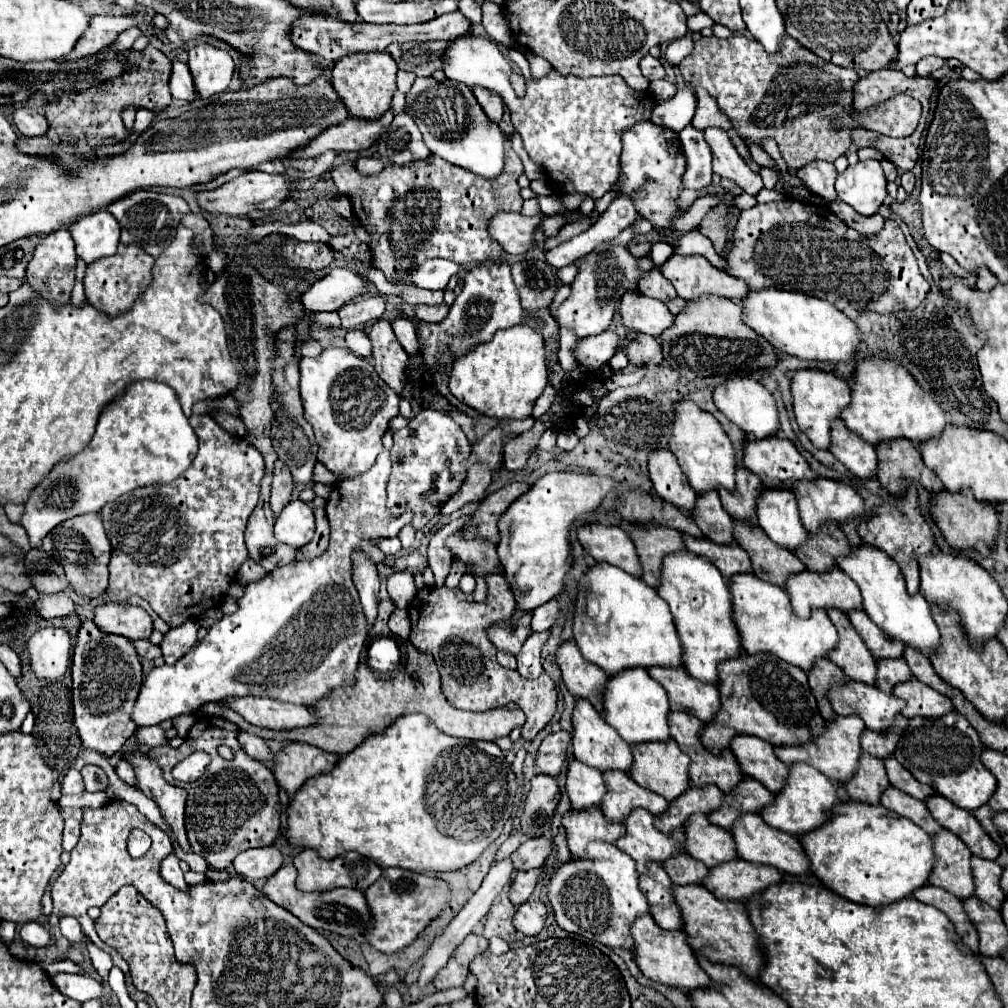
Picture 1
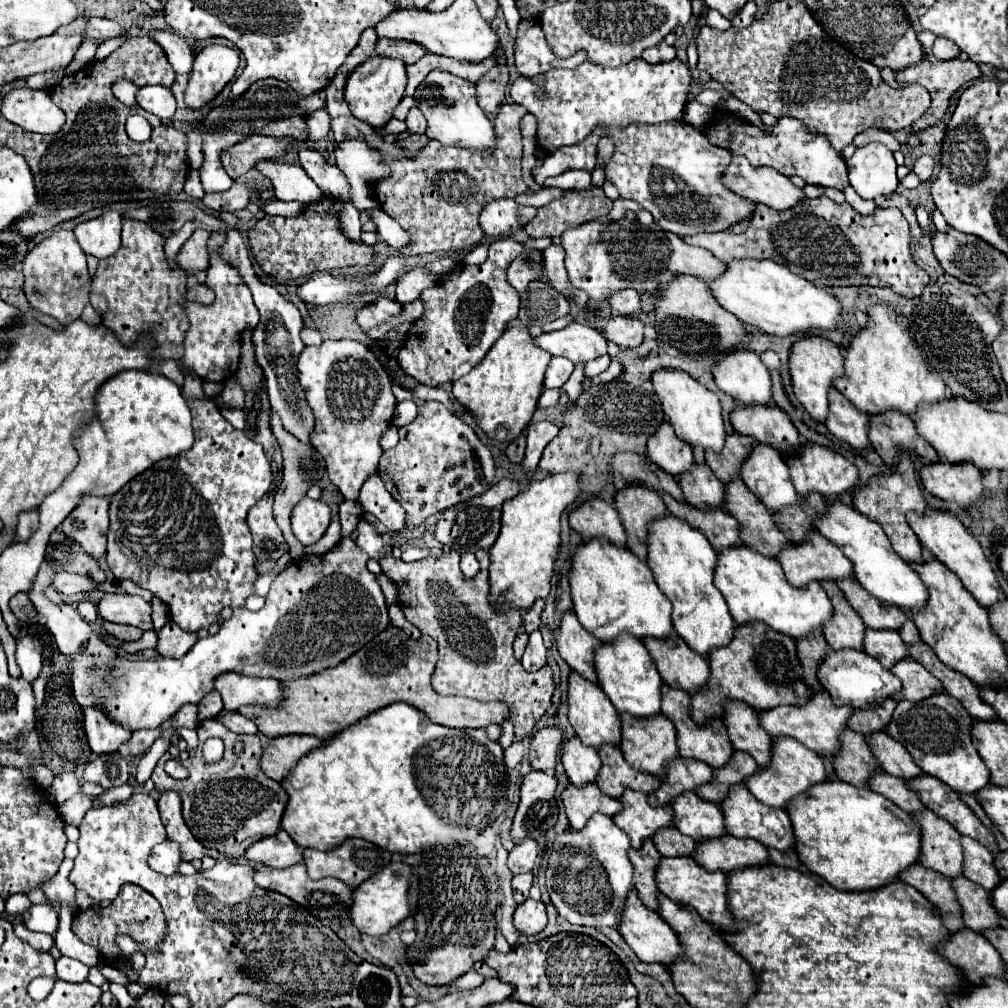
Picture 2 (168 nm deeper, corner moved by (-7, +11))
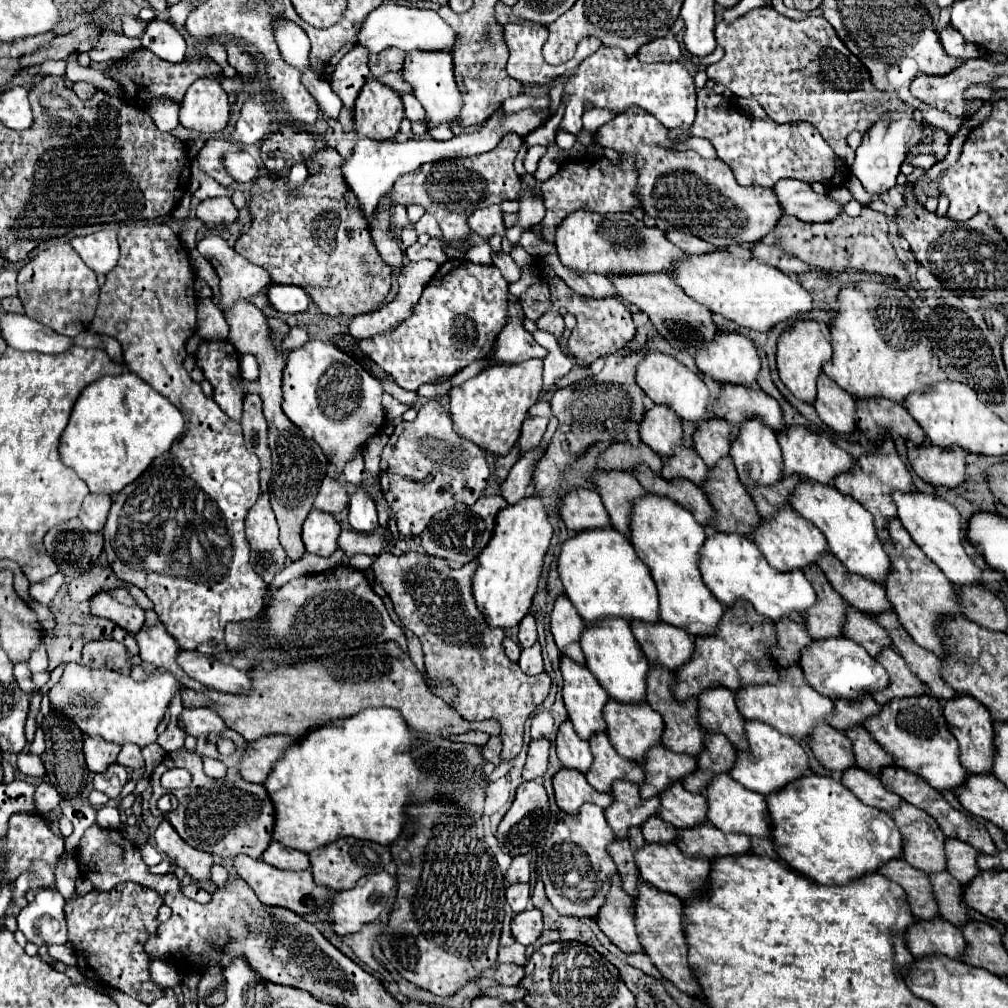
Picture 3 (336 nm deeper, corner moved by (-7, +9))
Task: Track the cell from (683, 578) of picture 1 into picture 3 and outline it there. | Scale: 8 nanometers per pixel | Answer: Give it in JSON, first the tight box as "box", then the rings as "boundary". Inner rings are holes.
{"box":[633,495,723,637],"boundary":[[[645,495],[637,507],[633,507],[633,547],[641,561],[649,567],[653,581],[659,589],[659,615],[661,621],[675,625],[691,637],[715,635],[723,605],[713,597],[701,579],[699,551],[705,543],[705,529],[685,511],[671,503],[671,499],[657,499]]]}

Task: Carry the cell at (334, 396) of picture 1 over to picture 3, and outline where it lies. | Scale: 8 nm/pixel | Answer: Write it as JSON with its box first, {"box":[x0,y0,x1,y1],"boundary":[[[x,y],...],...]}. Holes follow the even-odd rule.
{"box":[283,341,383,473],"boundary":[[[307,341],[289,353],[283,369],[283,413],[313,439],[341,473],[355,453],[383,431],[381,381],[369,375],[361,363],[325,341]]]}

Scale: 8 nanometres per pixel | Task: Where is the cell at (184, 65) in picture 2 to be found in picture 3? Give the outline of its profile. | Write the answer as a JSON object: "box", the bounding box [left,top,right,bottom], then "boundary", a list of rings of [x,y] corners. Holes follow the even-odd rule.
{"box":[141,19,185,63],"boundary":[[[153,19],[147,25],[141,43],[143,49],[153,51],[157,57],[169,63],[181,63],[181,59],[185,59],[185,39],[169,21]]]}

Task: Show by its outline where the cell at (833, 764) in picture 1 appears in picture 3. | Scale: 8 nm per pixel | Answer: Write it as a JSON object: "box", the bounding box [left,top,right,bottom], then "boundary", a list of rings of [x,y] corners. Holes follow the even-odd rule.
{"box":[737,665,835,739],"boundary":[[[799,665],[781,669],[781,683],[777,683],[777,687],[749,687],[749,691],[737,691],[737,707],[745,719],[767,723],[793,739],[809,739],[813,727],[825,721],[825,717],[835,709],[831,699],[819,695],[805,681],[803,669]]]}

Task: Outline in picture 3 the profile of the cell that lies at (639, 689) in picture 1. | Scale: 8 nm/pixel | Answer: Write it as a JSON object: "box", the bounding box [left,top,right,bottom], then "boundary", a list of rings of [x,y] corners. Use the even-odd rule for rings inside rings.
{"box":[581,619,649,705],"boundary":[[[613,619],[613,623],[601,623],[601,627],[589,627],[581,635],[581,649],[587,659],[587,669],[597,677],[601,687],[611,699],[629,705],[641,705],[647,701],[647,671],[649,663],[633,639],[629,623]]]}

